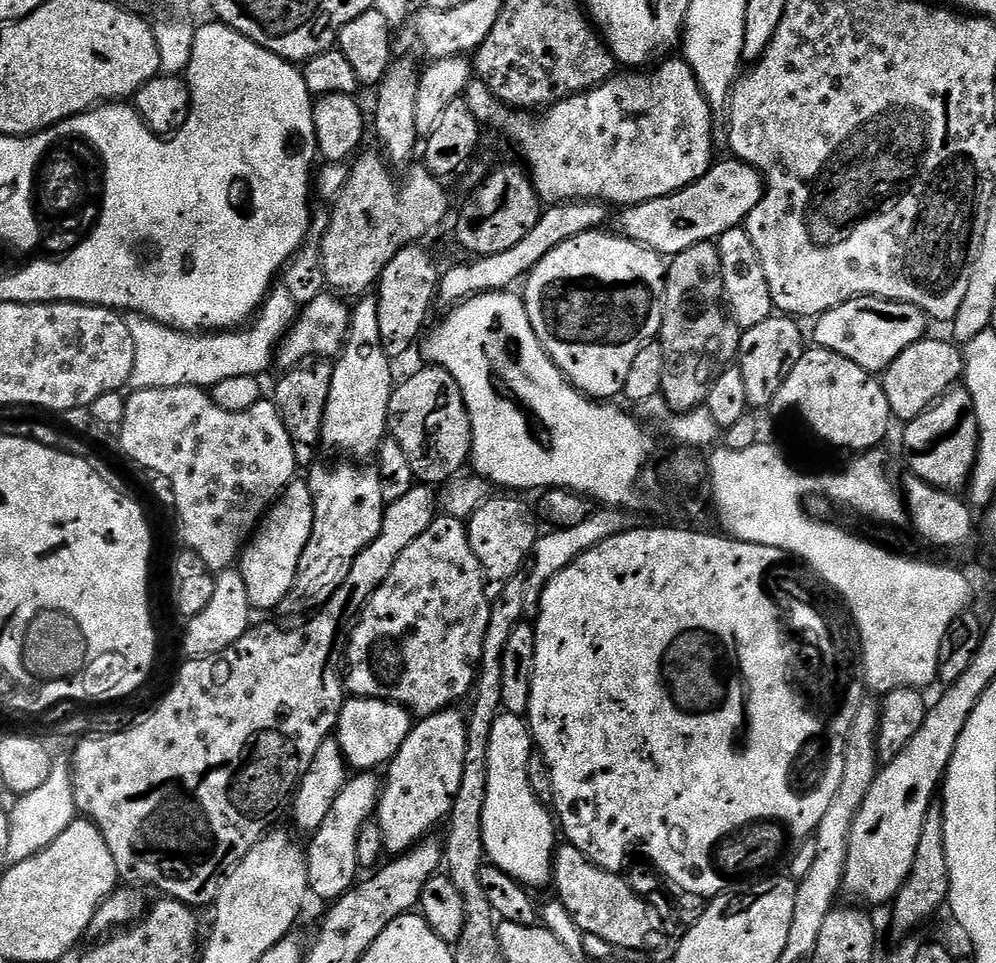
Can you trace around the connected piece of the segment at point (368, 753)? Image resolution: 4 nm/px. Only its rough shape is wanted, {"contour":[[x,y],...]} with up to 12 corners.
{"contour":[[345,699],[335,739],[352,770],[376,770],[406,742],[413,713]]}

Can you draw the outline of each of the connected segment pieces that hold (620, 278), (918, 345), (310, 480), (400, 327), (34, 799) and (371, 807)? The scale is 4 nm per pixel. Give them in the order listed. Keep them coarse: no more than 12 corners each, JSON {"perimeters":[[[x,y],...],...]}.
{"perimeters":[[[609,232],[528,273],[530,326],[596,402],[659,337],[660,253]],[[951,339],[914,342],[885,372],[897,421],[918,418],[964,375]],[[307,469],[314,524],[279,611],[319,609],[382,530],[380,473]],[[405,244],[374,288],[384,353],[397,358],[424,324],[441,269]],[[72,770],[17,799],[8,863],[34,858],[78,818]],[[356,774],[306,844],[313,897],[357,883],[358,834],[376,815],[378,780]]]}

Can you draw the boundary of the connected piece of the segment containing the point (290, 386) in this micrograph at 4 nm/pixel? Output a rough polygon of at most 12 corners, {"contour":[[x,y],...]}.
{"contour":[[333,365],[287,369],[274,403],[297,465],[317,459]]}

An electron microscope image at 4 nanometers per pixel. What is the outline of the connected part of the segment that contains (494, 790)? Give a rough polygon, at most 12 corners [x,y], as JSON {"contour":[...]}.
{"contour":[[490,730],[487,859],[529,890],[553,883],[558,824],[530,790],[532,730]]}

